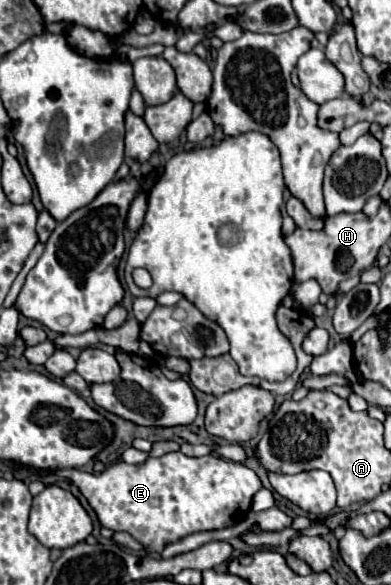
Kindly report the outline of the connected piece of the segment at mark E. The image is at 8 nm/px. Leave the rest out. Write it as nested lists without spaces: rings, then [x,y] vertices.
[[[167,453],[159,459],[149,457],[139,465],[115,463],[97,475],[79,469],[59,469],[57,475],[73,479],[103,527],[127,531],[155,553],[185,535],[237,525],[251,509],[253,495],[261,489],[255,471],[215,455],[185,457],[183,453]]]

